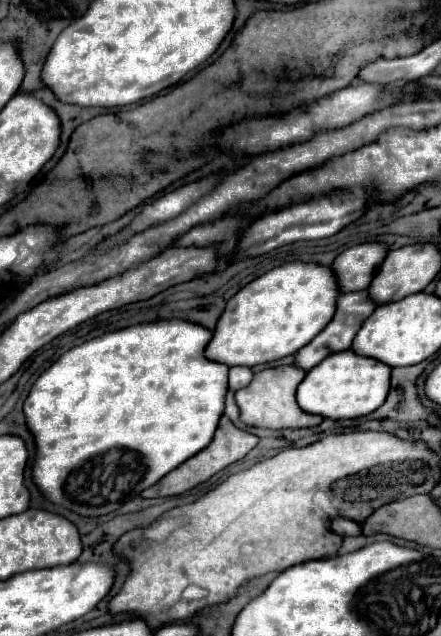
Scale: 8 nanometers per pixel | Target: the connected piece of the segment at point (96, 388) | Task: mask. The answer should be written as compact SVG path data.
M156 321L156 323L142 323L134 327L126 327L114 333L106 333L102 337L96 337L92 341L86 341L78 347L72 347L66 351L58 361L54 361L32 385L26 401L24 401L24 417L30 433L34 435L36 443L36 455L32 463L32 481L40 489L40 493L54 505L66 507L82 517L100 517L112 513L120 503L130 501L132 497L140 495L144 489L152 487L156 481L160 481L166 473L170 473L174 467L202 451L206 443L214 437L216 425L220 415L224 413L224 397L228 391L228 367L220 363L212 363L204 359L204 347L208 345L208 339L212 337L212 331L208 331L202 325L194 325L188 321Z

